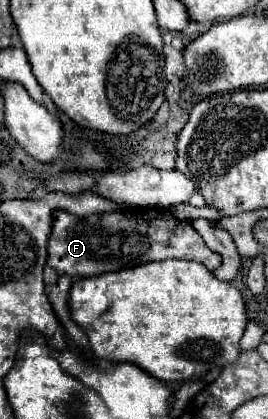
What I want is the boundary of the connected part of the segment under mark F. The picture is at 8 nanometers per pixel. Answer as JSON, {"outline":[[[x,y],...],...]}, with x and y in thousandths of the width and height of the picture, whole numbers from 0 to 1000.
{"outline":[[[198,501],[190,563],[175,578],[175,630],[213,654],[250,659],[362,659],[422,644],[466,644],[571,621],[683,616],[765,630],[772,644],[825,635],[825,611],[795,601],[705,525],[616,516],[504,516],[504,506],[384,506],[332,516],[280,516],[243,501]]]}

